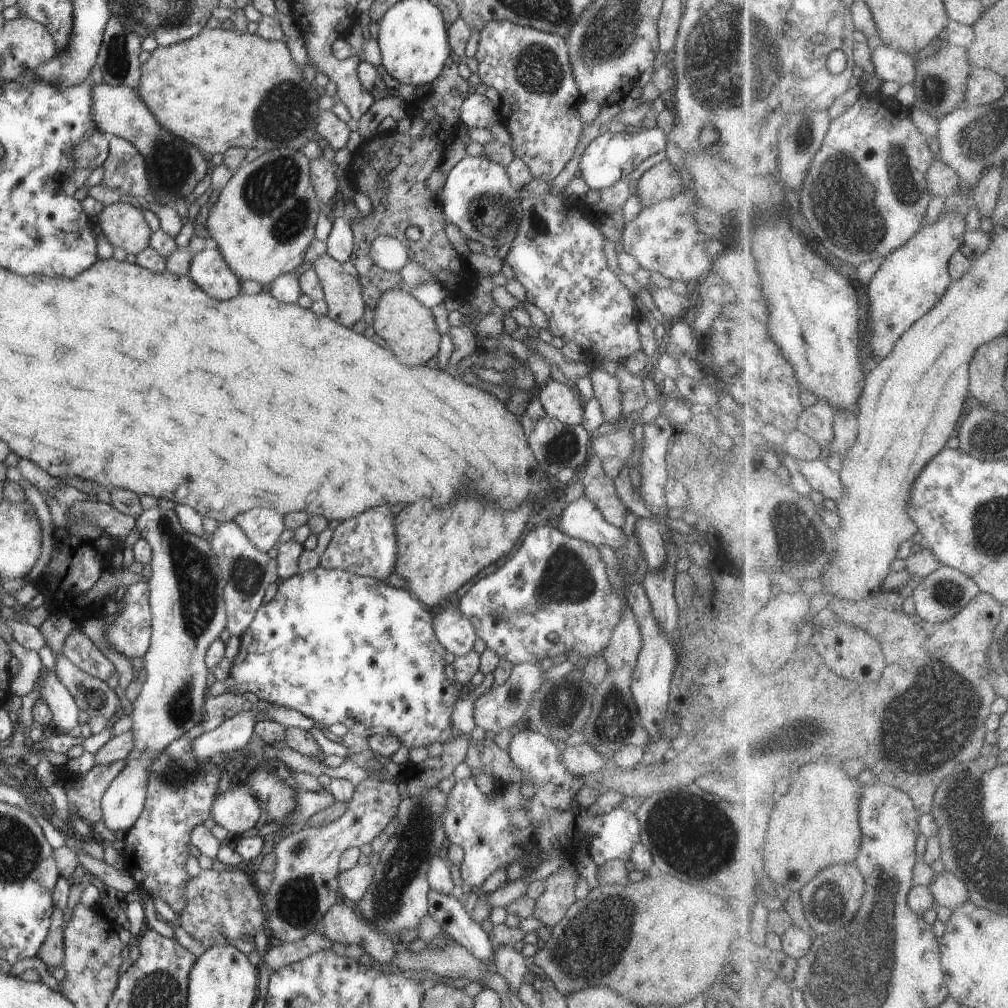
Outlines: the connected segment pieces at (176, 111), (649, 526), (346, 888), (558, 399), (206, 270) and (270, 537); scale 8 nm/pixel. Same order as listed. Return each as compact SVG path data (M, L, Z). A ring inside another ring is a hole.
M206 26L202 32L188 40L167 47L156 47L150 53L150 58L140 65L140 72L141 77L139 78L136 92L142 99L142 102L150 109L158 124L161 124L168 132L174 134L174 136L180 137L188 144L200 149L202 154L208 156L208 158L214 154L218 154L218 152L224 154L232 147L244 147L247 150L248 148L257 148L264 152L279 148L298 151L298 149L302 148L306 143L316 141L319 138L315 129L315 120L321 111L317 106L320 96L316 93L314 83L308 83L302 73L298 71L296 64L294 64L290 57L290 50L286 46L286 43L282 41L269 41L256 34L242 32L235 28L210 29Z
M640 517L635 522L635 535L648 569L661 571L667 563L667 552L660 524L656 519Z
M357 864L338 875L337 891L342 899L348 898L358 903L373 883L374 875L375 870L370 865Z
M550 380L544 388L537 388L537 396L550 418L563 422L565 425L580 425L582 422L583 399L576 396L570 387Z
M218 247L196 253L189 265L188 278L210 298L227 301L240 293L241 280L230 270Z
M256 507L239 514L233 521L260 552L267 553L286 529L283 516L277 509Z

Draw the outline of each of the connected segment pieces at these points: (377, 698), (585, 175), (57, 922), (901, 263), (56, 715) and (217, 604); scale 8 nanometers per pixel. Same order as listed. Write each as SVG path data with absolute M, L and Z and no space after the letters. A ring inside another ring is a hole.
M320 565L309 571L300 571L288 580L279 581L277 587L274 598L259 606L254 619L241 634L238 654L224 682L226 693L242 695L244 692L252 692L258 696L259 700L266 700L272 705L301 712L320 728L327 728L331 724L338 723L344 724L351 733L364 736L364 738L372 735L392 735L399 740L401 746L409 749L428 748L430 744L443 745L460 734L454 728L451 716L454 705L462 695L444 675L444 667L447 664L444 661L445 648L436 638L432 614L410 592L383 584L378 579L363 577L340 569L325 569Z
M660 128L642 130L640 134L631 135L625 130L613 133L607 131L599 134L582 153L579 162L581 177L589 188L601 191L603 188L613 185L616 181L623 179L649 156L661 153L666 148L666 132Z
M54 909L51 914L51 925L39 948L37 957L46 964L47 968L60 968L65 957L63 947L64 913Z
M942 212L931 226L922 229L905 247L886 258L868 285L866 295L873 320L873 363L888 358L898 341L927 314L930 314L949 293L955 281L951 273L951 260L964 246L968 222L961 213Z
M48 669L43 677L36 679L36 690L39 689L39 683L44 683L41 688L41 699L53 714L51 727L54 731L68 733L78 725L80 709L76 701L62 684L55 670Z
M159 506L143 510L136 518L140 538L151 546L152 574L149 584L149 605L151 610L151 643L144 657L141 678L143 685L138 698L133 702L132 727L133 749L125 758L125 767L108 785L101 798L101 812L104 824L115 833L130 830L145 807L150 767L155 757L193 726L204 720L204 703L208 692L208 674L205 656L208 647L220 638L226 628L226 607L223 596L224 583L213 550L206 539L184 532L177 514L172 509Z

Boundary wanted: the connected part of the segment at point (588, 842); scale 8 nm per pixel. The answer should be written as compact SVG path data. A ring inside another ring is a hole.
M526 728L516 730L507 751L513 765L520 769L523 775L519 781L500 784L490 794L484 794L477 787L474 776L470 776L456 781L452 790L447 792L442 822L445 838L448 838L452 844L458 845L465 854L459 864L463 882L471 887L480 887L490 874L502 868L506 869L510 862L519 862L522 865L525 859L531 857L541 864L556 856L557 850L564 853L565 860L571 861L576 858L581 849L586 849L596 868L608 860L616 860L616 858L628 860L634 845L641 840L639 820L635 813L626 810L624 806L618 806L609 813L593 815L588 809L578 807L575 803L576 793L585 786L585 780L565 767L556 742L543 734ZM524 784L533 785L535 788L535 793L527 801L520 792L520 787Z

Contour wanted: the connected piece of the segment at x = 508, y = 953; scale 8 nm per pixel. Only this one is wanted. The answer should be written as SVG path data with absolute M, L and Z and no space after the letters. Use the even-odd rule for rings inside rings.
M500 945L493 958L493 970L508 983L512 992L519 992L524 974L531 968L529 956L513 945Z

